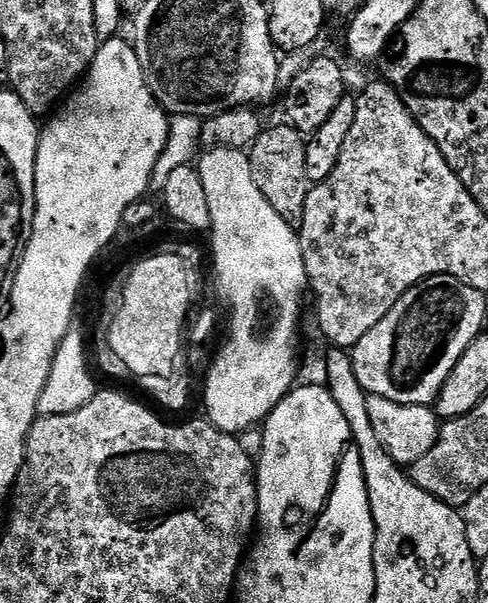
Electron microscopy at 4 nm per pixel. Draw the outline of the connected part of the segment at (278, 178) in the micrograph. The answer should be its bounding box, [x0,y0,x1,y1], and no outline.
[248,126,312,229]

